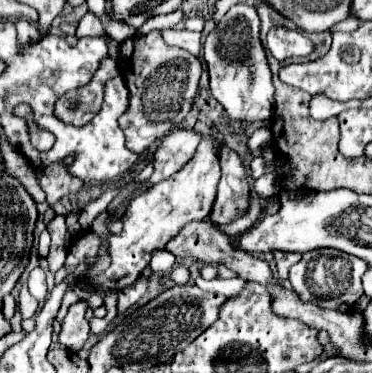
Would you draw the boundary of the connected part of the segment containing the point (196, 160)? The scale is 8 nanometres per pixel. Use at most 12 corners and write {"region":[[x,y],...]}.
{"region":[[214,136],[178,174],[130,202],[112,264],[114,292],[134,284],[150,252],[210,214],[220,180]]}

